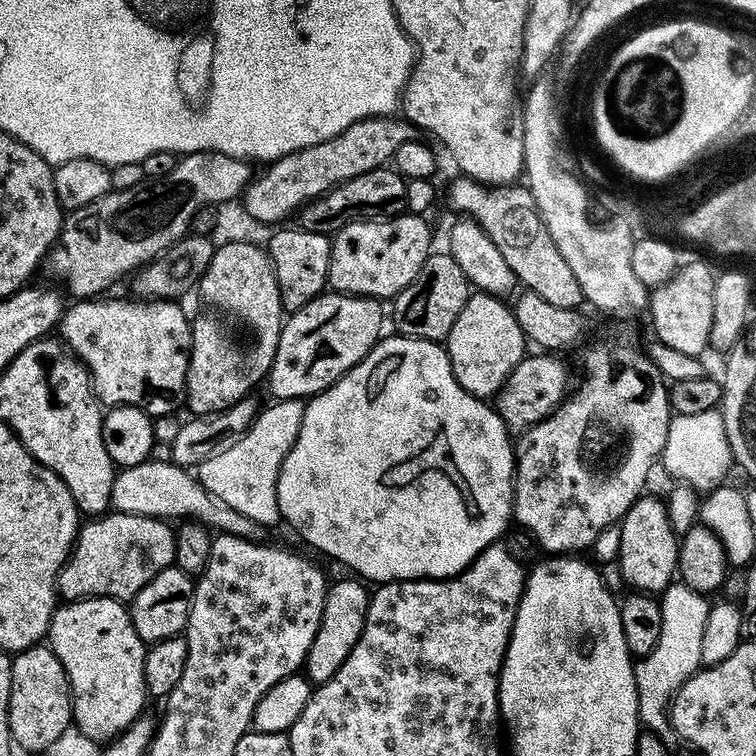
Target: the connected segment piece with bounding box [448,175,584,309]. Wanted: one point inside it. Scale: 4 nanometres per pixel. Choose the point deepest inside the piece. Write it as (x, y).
(508, 215)

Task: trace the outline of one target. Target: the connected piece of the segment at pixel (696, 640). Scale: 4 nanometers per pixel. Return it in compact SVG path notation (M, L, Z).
M683 582L669 584L660 598L662 631L658 643L650 654L641 657L633 665L640 723L672 751L678 748L680 739L672 729L669 704L677 689L701 667L703 627L710 607L709 601L705 600L707 599L701 593L692 590Z

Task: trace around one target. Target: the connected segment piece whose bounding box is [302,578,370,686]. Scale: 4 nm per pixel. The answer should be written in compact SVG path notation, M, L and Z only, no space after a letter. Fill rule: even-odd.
M351 579L352 580L340 580L337 584L335 584L335 582L329 583L328 593L324 596L324 609L322 610L320 625L314 634L314 642L310 642L310 650L306 654L302 665L303 675L307 676L313 685L319 686L325 684L330 678L334 678L334 674L338 674L338 666L342 666L342 662L346 662L350 650L354 650L354 646L366 626L366 614L368 613L370 592L369 589L366 590L363 588L365 585L361 583L359 579Z

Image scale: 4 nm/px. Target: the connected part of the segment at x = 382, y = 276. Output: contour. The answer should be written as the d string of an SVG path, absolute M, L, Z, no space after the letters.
M401 214L383 218L361 218L345 224L331 237L332 253L328 271L328 288L334 292L347 292L350 296L371 296L373 298L395 298L410 282L414 274L422 270L426 258L433 251L432 228L420 214Z

